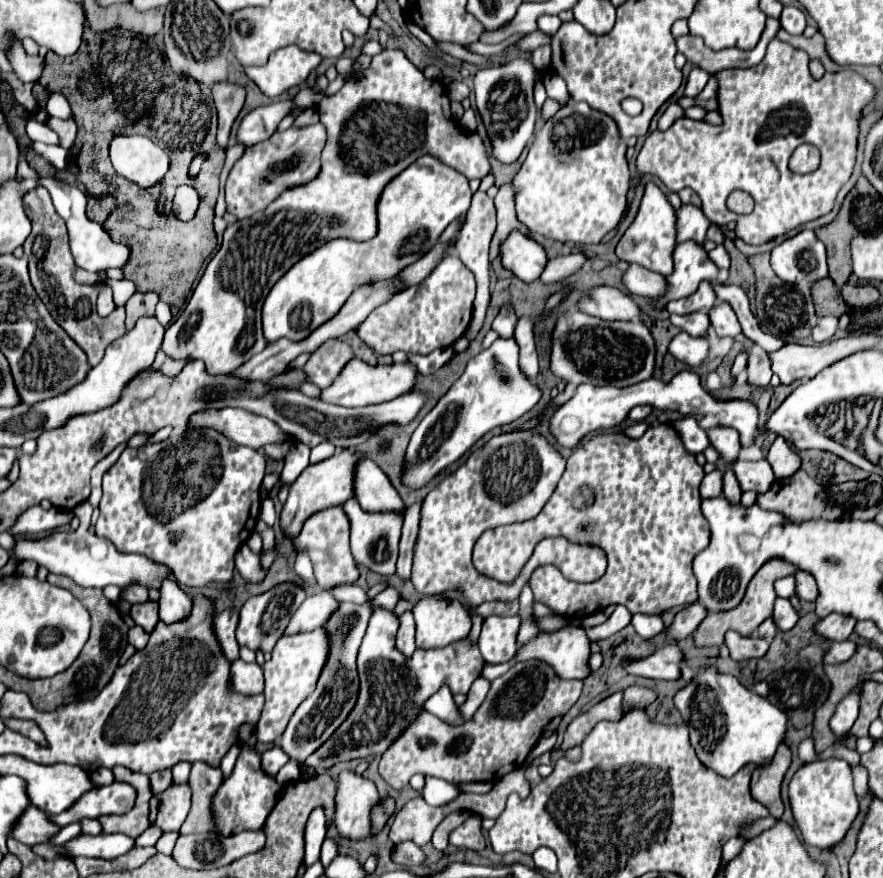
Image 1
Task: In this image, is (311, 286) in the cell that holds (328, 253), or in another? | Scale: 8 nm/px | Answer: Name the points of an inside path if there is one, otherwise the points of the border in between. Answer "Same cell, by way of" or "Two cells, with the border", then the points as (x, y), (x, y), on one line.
Same cell, by way of (319, 261)

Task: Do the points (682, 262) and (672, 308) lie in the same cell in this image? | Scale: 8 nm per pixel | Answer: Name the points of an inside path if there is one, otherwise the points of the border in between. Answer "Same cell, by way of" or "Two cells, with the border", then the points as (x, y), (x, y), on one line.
Two cells, with the border (666, 309), (670, 301), (688, 298), (697, 291), (702, 281), (710, 281)

